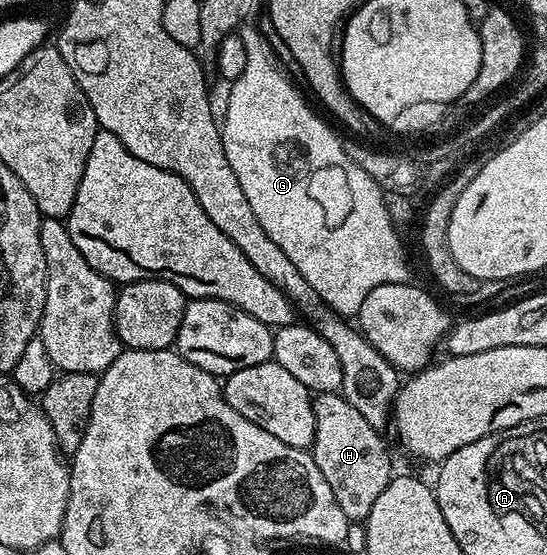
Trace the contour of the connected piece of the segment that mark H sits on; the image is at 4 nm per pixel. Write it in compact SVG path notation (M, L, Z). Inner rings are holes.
M340 391L336 392L318 392L313 396L313 409L315 410L315 438L313 439L313 447L311 453L314 458L315 465L319 468L324 478L327 478L327 483L331 486L331 491L335 496L335 502L339 504L343 514L350 522L364 522L371 514L371 506L375 506L375 501L379 499L379 494L383 494L383 490L387 490L387 486L392 482L395 469L389 461L389 452L385 449L385 440L381 437L382 433L378 429L371 426L371 422L367 422L367 418L363 418L363 414L359 414L359 410L355 410L355 406L351 406L351 402L347 402L347 398L342 396Z

